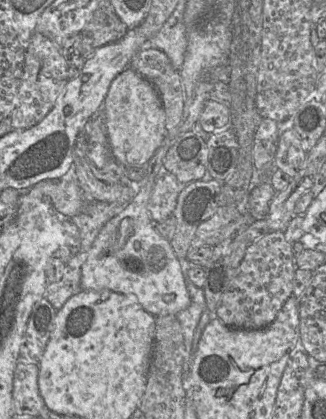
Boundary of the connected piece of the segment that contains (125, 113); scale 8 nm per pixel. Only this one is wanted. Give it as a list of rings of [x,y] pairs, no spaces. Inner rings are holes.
[[[129,67],[112,81],[102,111],[115,160],[124,167],[146,167],[166,137],[166,115],[156,88]]]

